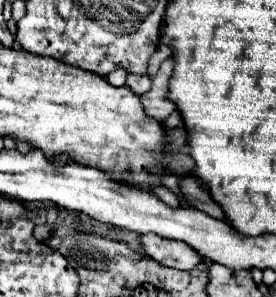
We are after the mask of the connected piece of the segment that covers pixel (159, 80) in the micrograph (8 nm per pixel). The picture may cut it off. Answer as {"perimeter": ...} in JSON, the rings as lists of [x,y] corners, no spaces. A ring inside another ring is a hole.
{"perimeter":[[[173,57],[165,59],[161,63],[161,69],[159,73],[153,77],[153,85],[147,93],[143,93],[141,97],[141,103],[147,111],[147,115],[151,115],[153,119],[157,121],[163,121],[167,119],[177,107],[175,103],[167,97],[169,95],[169,79],[173,75]]]}

